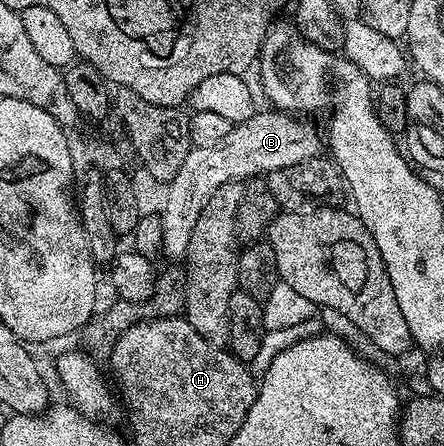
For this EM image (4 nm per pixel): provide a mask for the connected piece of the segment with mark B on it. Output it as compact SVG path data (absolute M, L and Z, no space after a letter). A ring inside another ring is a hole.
M257 111L250 119L233 124L232 130L214 147L193 147L186 155L186 160L182 162L182 167L178 167L178 175L174 175L172 181L167 182L168 194L164 197L164 206L160 209L158 220L160 223L160 247L163 256L180 259L188 242L188 235L191 234L193 222L198 221L198 215L206 207L210 195L214 195L217 185L227 180L236 178L259 178L282 167L294 167L298 163L308 161L311 157L319 157L322 153L322 137L316 134L316 129L312 125L307 125L307 120L297 119L283 111L268 111L264 113Z

